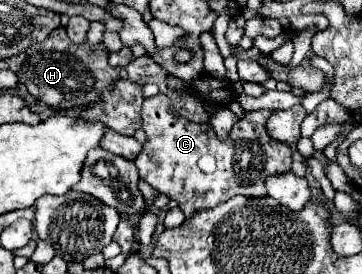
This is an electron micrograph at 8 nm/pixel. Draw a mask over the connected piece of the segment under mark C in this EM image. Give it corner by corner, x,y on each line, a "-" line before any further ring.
164,93
148,97
142,107
142,129
148,135
136,167
140,177
158,193
178,201
186,217
200,209
212,209
226,203
234,195
264,197
264,181
268,175
288,173
292,163
292,147
272,139
264,123
272,111
252,111
240,119
226,139
218,139
210,123
192,123
172,109

